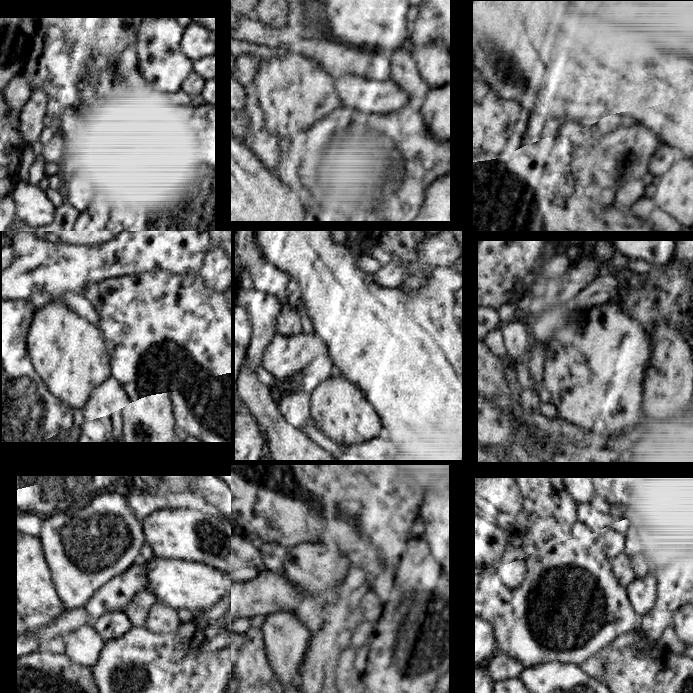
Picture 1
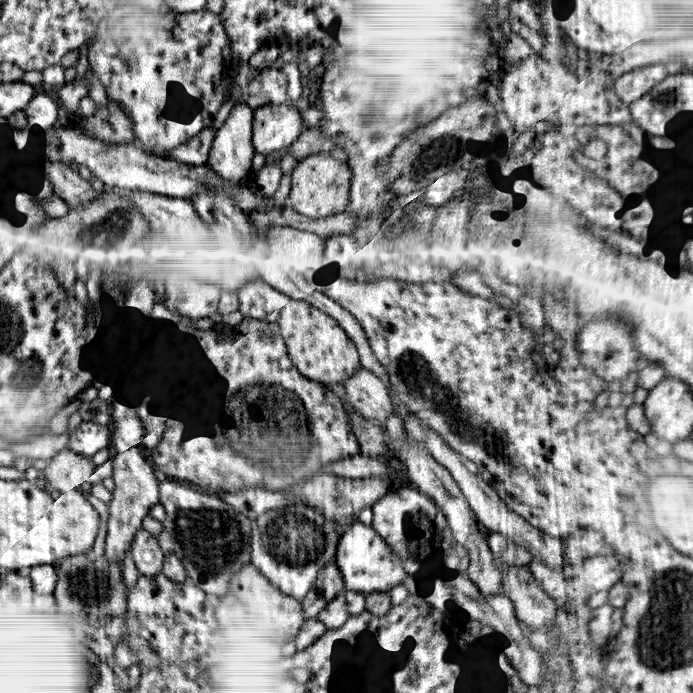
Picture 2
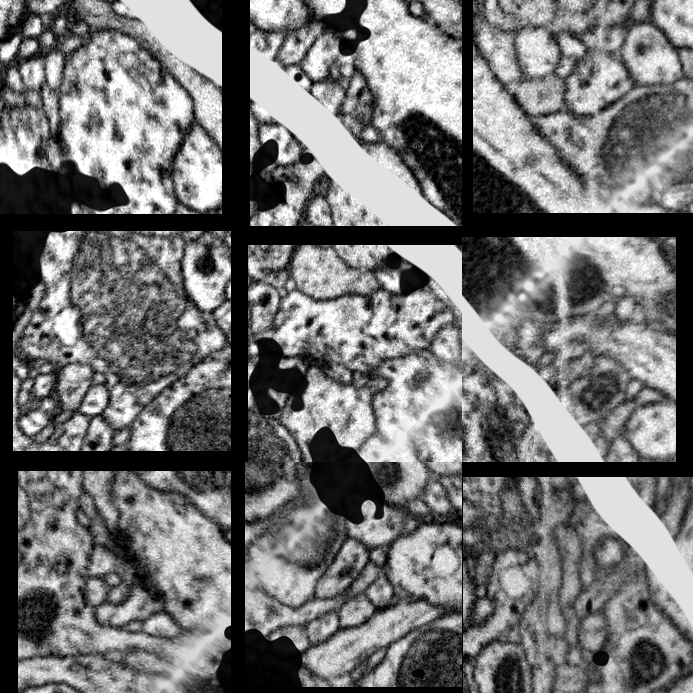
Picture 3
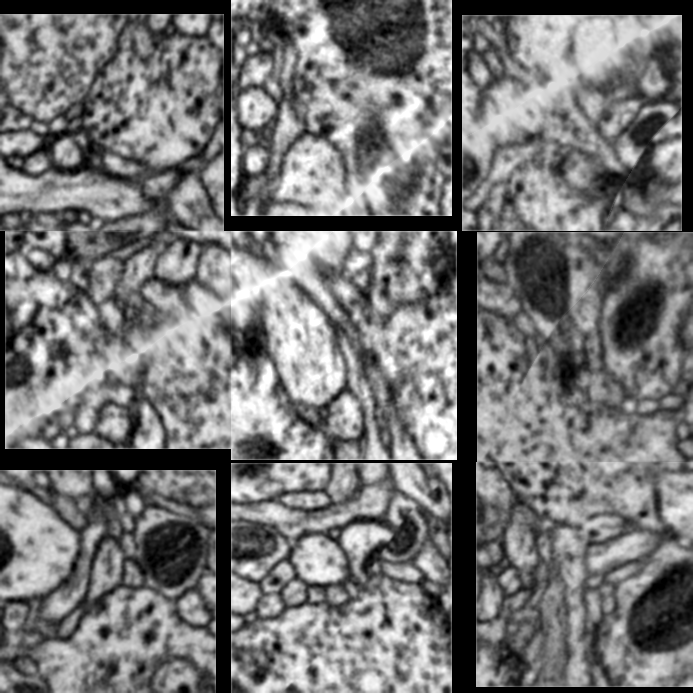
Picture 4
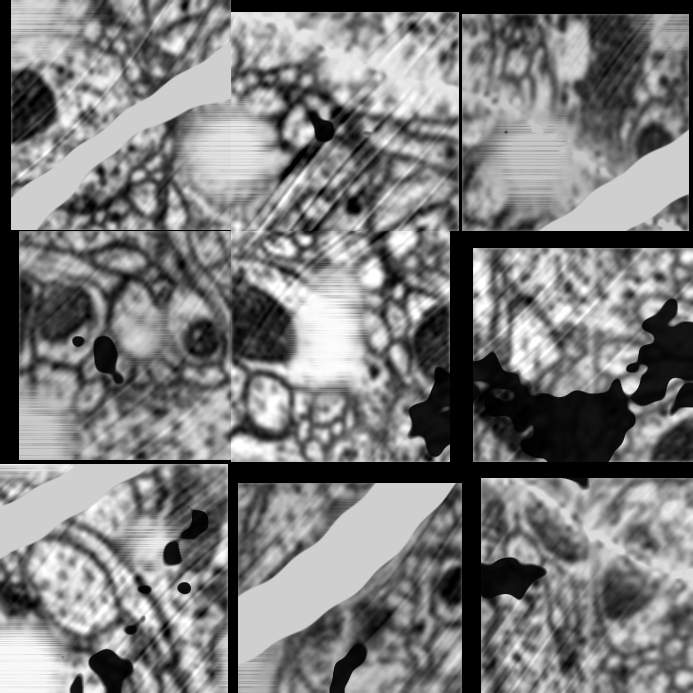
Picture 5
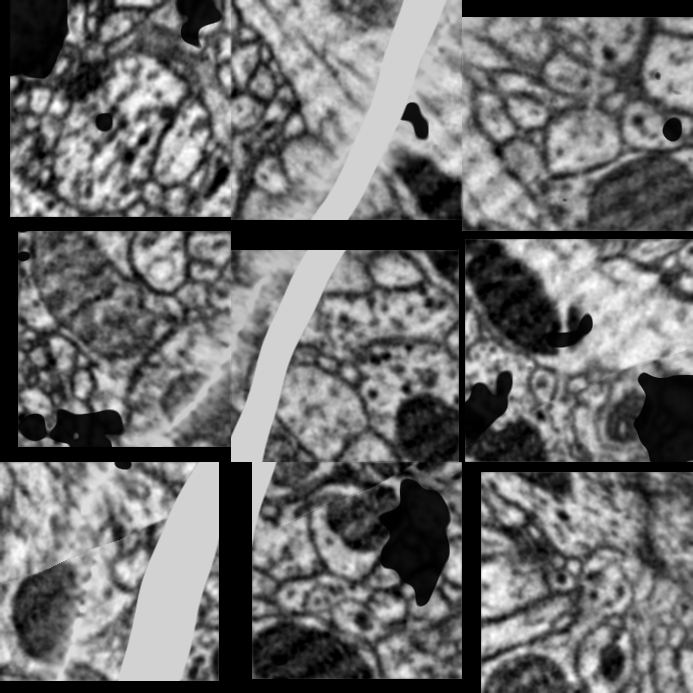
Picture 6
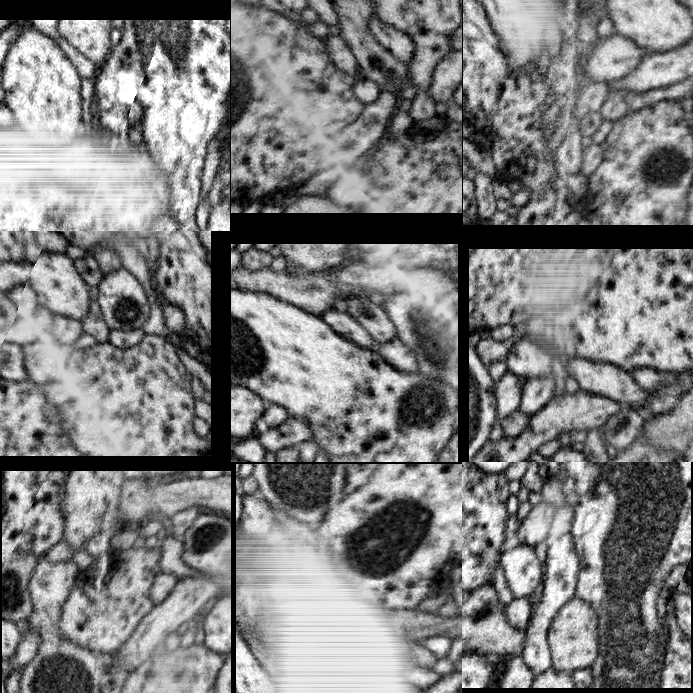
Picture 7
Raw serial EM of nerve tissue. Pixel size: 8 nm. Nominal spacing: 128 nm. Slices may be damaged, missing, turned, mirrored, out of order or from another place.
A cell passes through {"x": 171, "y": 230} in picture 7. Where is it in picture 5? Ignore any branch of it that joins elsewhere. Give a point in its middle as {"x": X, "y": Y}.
{"x": 205, "y": 243}

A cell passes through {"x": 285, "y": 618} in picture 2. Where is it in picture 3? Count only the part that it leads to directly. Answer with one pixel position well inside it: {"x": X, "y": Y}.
{"x": 196, "y": 568}

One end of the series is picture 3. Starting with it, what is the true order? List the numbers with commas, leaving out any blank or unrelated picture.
3, 6, 1, 2, 4, 5, 7

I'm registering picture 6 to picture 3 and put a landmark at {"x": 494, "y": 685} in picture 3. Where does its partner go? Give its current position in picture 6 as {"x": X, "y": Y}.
{"x": 596, "y": 674}

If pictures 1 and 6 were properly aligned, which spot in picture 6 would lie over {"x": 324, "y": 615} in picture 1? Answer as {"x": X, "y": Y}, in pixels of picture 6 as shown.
{"x": 638, "y": 620}

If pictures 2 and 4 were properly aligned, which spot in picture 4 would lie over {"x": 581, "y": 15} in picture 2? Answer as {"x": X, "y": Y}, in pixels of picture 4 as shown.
{"x": 559, "y": 45}

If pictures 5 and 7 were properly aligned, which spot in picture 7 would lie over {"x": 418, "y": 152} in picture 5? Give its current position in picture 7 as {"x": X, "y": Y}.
{"x": 636, "y": 404}

